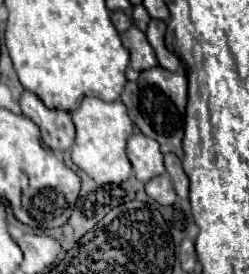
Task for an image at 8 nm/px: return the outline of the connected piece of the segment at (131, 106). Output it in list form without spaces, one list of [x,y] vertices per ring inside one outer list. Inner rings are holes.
[[[154,67],[150,71],[142,71],[138,81],[126,83],[122,91],[122,103],[128,109],[130,119],[138,125],[138,129],[160,143],[162,153],[176,153],[182,157],[182,135],[184,135],[184,109],[186,109],[186,91],[188,81],[186,75],[166,71],[162,67]]]

